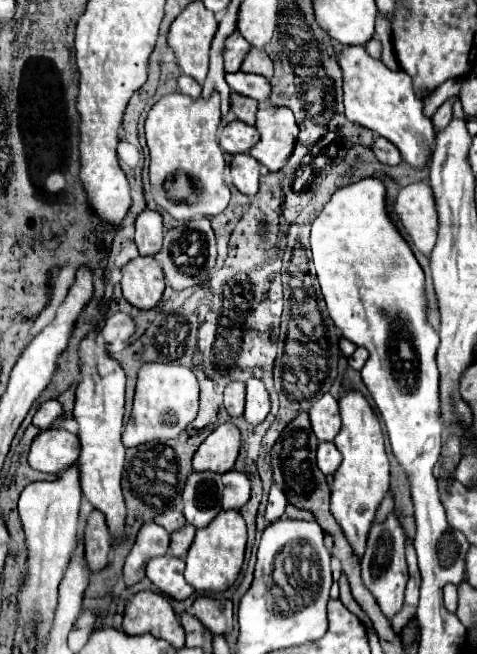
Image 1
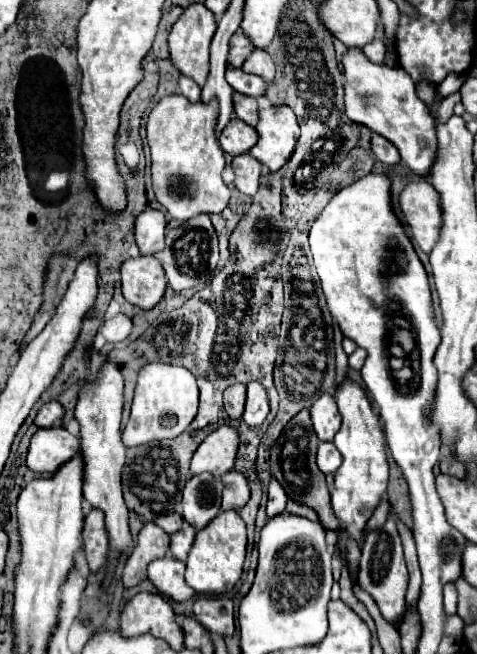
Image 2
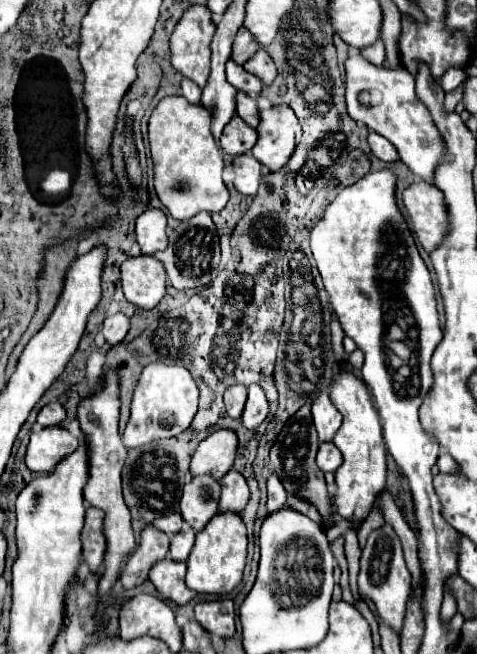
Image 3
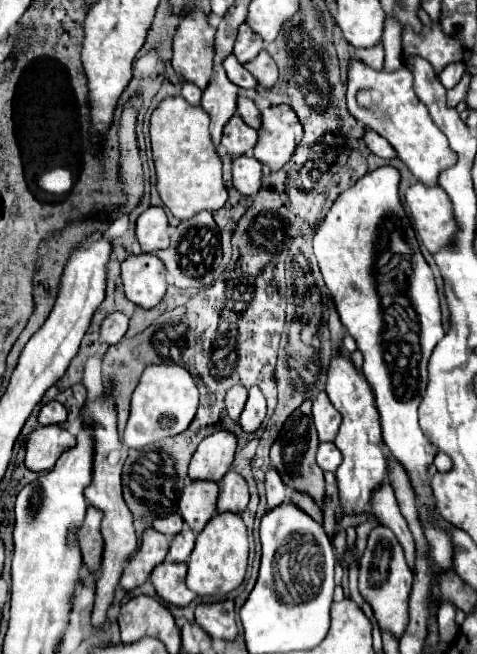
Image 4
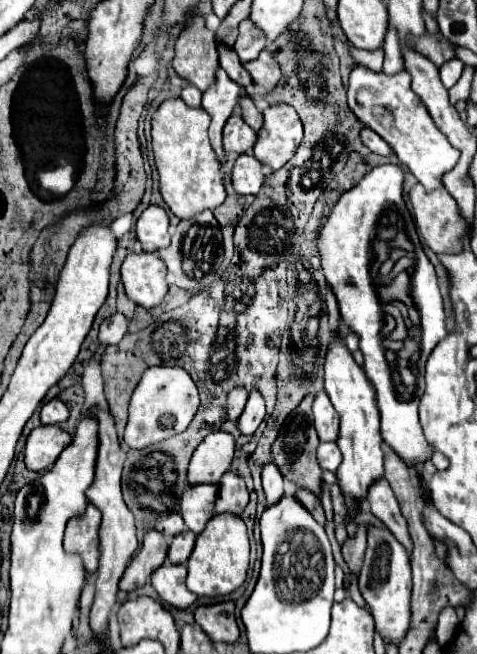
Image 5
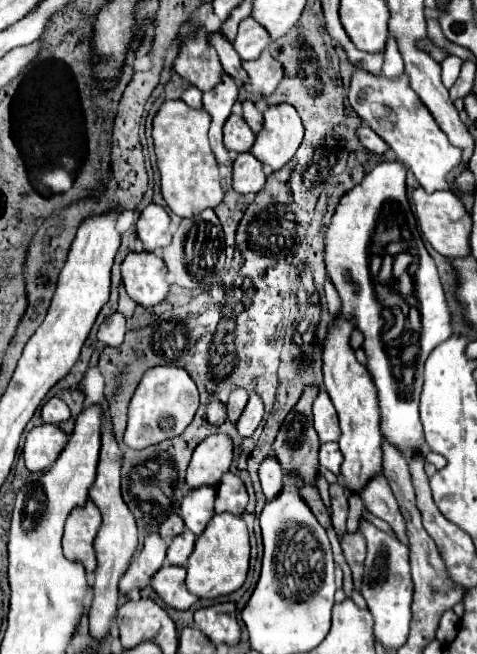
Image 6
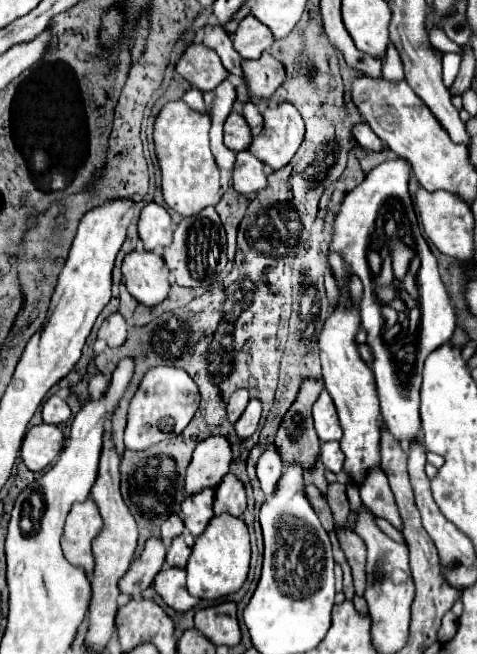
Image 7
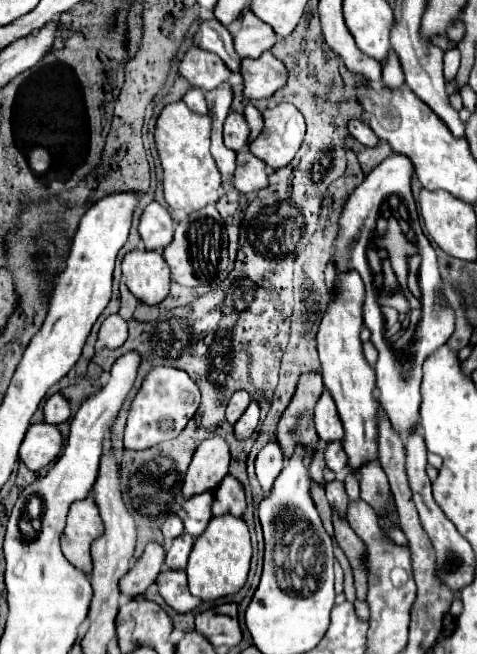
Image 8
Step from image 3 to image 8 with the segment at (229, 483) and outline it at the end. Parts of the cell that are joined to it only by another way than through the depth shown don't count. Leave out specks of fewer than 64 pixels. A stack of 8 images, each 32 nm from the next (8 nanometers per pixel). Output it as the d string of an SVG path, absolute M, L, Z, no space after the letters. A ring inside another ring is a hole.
M226 476L220 486L214 490L214 504L212 504L212 514L222 516L222 514L232 514L232 516L242 516L246 510L246 500L244 500L244 488L234 476Z

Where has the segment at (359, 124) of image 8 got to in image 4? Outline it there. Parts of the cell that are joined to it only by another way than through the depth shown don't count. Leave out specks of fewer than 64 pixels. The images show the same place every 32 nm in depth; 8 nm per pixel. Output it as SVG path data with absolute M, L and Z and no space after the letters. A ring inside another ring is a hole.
M366 130L366 134L364 134L364 142L366 142L366 146L368 146L376 156L392 158L392 156L396 154L394 148L392 148L384 138L380 138L376 132L372 132L372 130Z

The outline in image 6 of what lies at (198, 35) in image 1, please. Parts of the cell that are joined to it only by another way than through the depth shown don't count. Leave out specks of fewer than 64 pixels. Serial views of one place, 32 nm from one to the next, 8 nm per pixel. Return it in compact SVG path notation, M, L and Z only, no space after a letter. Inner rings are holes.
M204 36L184 40L180 54L174 62L174 70L202 92L214 88L224 76L220 58L216 50L208 46Z

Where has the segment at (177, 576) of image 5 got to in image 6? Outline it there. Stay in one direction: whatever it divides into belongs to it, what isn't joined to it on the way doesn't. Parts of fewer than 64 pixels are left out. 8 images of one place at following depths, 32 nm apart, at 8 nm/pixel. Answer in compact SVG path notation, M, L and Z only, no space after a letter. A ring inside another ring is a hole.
M164 566L156 576L152 578L152 588L158 592L158 596L176 610L190 610L198 598L192 596L184 584L186 568L172 568Z

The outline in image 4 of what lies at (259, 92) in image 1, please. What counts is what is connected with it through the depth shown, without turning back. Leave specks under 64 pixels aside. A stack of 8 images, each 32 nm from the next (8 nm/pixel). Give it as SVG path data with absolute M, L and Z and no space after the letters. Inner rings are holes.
M228 54L226 58L224 58L224 70L226 70L226 74L228 74L228 78L236 84L236 86L240 86L240 88L246 88L246 90L250 90L250 88L256 88L258 84L256 84L256 80L254 80L254 76L252 74L248 74L246 70L244 70L244 66L236 60L236 56L234 54Z

